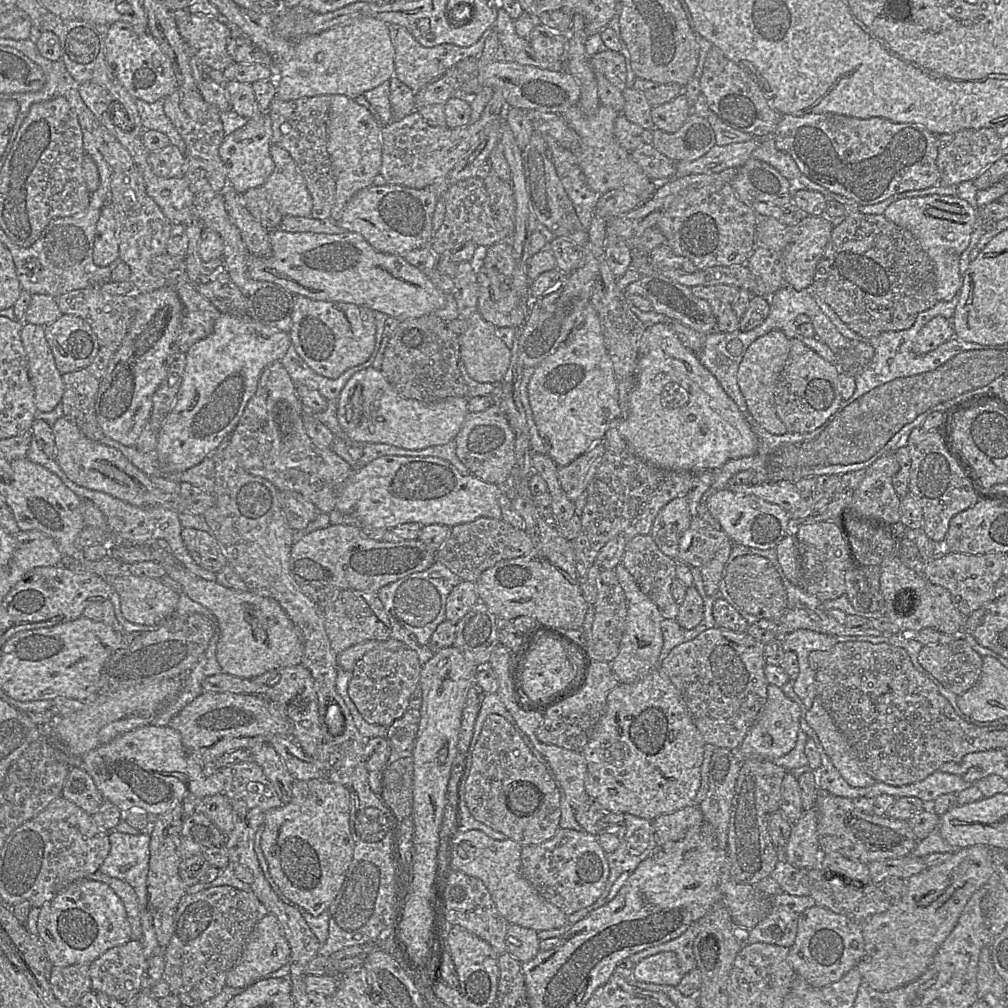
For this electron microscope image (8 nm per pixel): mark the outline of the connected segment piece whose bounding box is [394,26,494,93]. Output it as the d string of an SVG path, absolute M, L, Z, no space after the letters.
M399 26L394 43L394 76L411 88L414 93L417 93L426 85L439 79L448 69L458 62L469 57L477 58L483 51L486 39L493 31L493 27L487 29L476 43L468 47L461 47L454 44L424 47L405 27Z

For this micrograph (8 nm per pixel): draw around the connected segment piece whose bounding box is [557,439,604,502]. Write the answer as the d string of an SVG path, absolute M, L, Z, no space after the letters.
M601 439L570 464L557 469L557 478L567 498L575 502L587 489L595 476L604 454Z

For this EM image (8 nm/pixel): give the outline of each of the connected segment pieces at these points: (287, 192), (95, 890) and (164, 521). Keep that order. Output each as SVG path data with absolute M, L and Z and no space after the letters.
M271 145L274 169L263 187L283 216L309 217L312 198L295 161L283 148Z
M84 878L75 881L40 908L37 921L38 935L53 966L90 965L108 949L131 940L131 926L123 902L105 883Z
M33 435L26 457L31 462L40 464L41 466L56 474L61 479L61 481L77 496L79 496L81 499L91 500L102 511L107 519L108 528L111 534L111 539L108 541L109 548L115 545L139 545L143 543L156 543L155 540L164 539L169 545L170 553L172 553L174 557L189 571L205 580L215 581L216 573L199 566L188 553L181 538L183 526L179 521L178 513L176 511L169 510L161 506L135 506L111 496L110 494L77 485L66 476L55 459L49 458L39 448L37 441L33 438Z

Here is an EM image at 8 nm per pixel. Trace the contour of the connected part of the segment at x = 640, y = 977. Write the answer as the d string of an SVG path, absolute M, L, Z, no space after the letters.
M668 951L639 961L633 968L631 978L640 982L676 987L682 977L676 953Z

